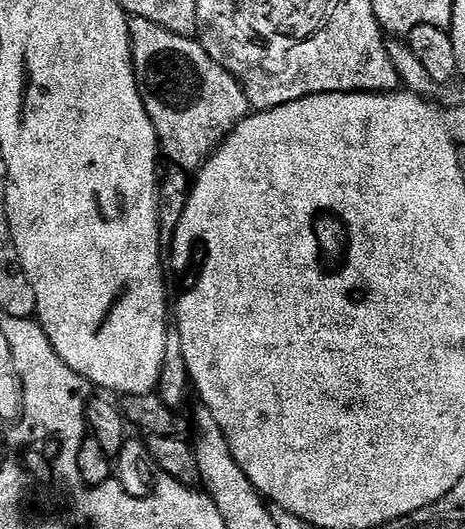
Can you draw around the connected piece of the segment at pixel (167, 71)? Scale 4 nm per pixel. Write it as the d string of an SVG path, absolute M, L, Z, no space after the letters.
M130 18L129 47L133 51L137 88L157 134L160 154L164 158L166 155L175 166L192 172L250 114L239 81L220 67L196 38L176 35L146 19Z

